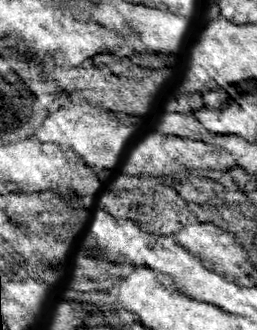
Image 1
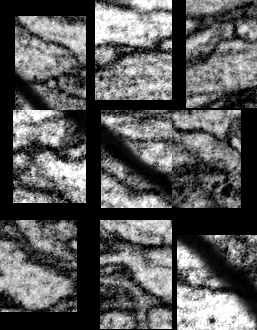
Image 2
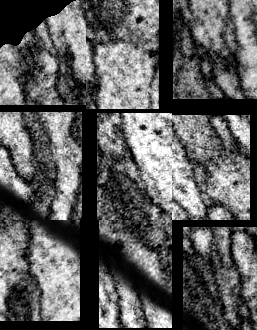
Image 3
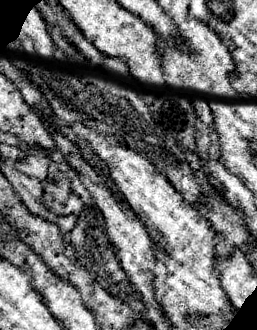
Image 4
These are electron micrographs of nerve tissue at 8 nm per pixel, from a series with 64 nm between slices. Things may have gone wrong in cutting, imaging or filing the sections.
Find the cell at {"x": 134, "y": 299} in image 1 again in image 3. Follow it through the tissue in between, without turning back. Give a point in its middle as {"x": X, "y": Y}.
{"x": 69, "y": 298}

